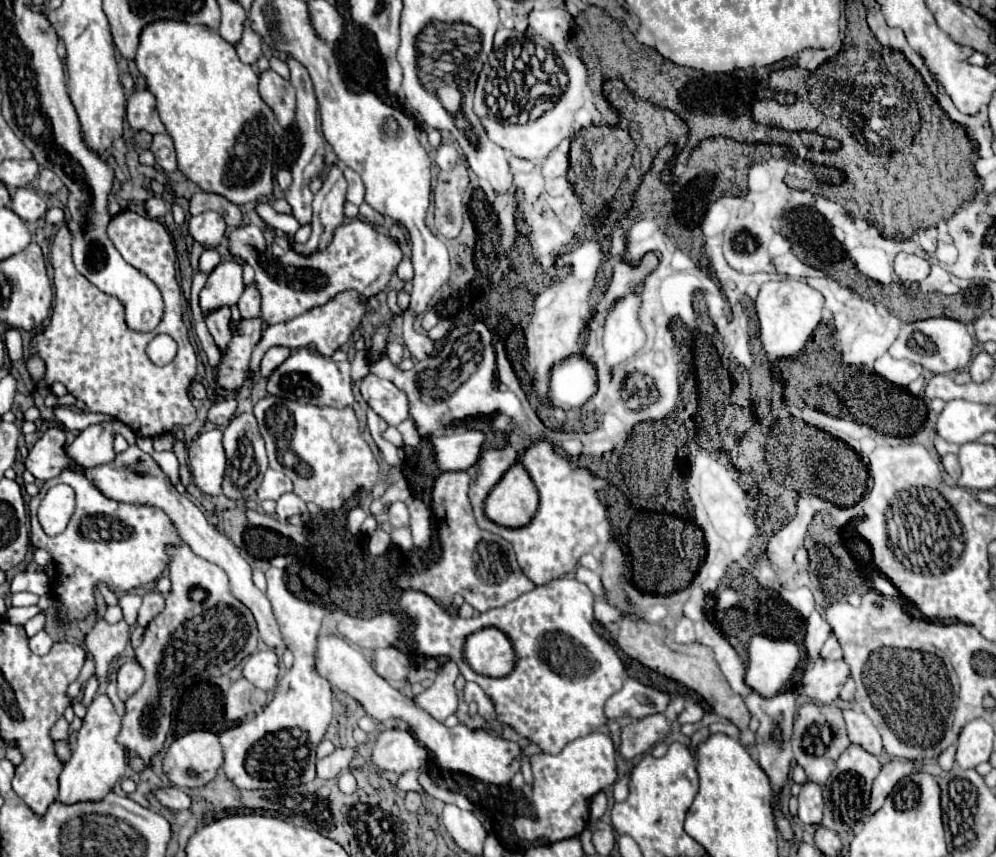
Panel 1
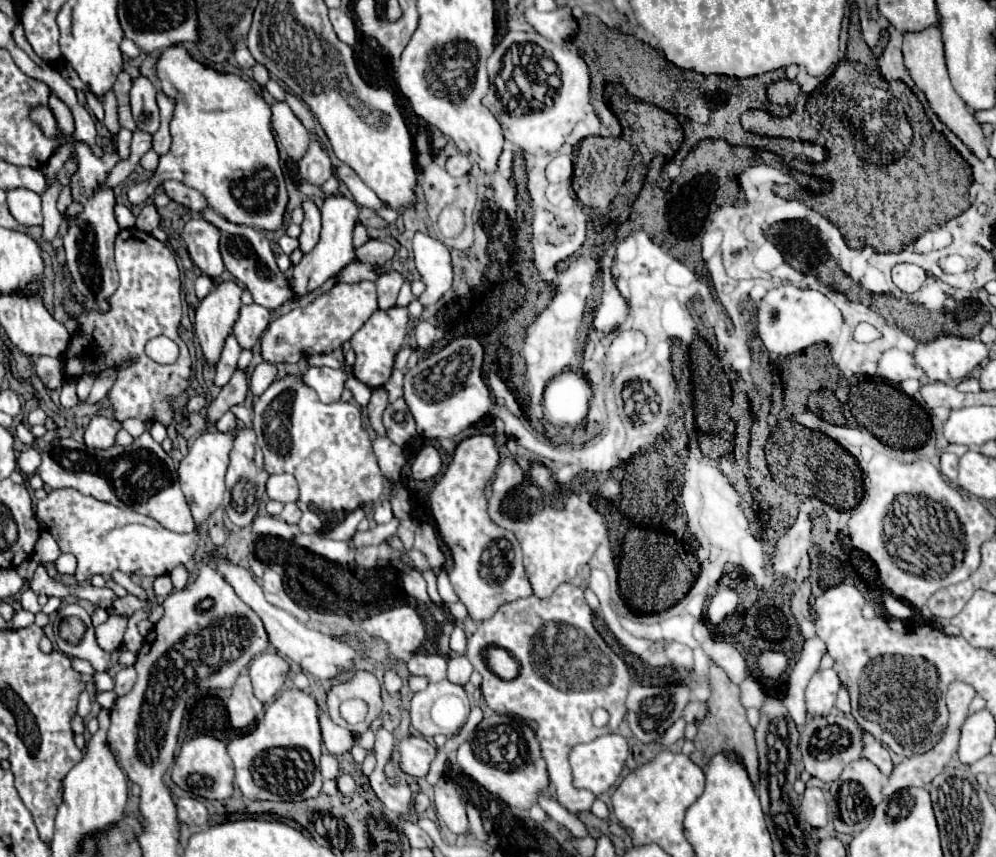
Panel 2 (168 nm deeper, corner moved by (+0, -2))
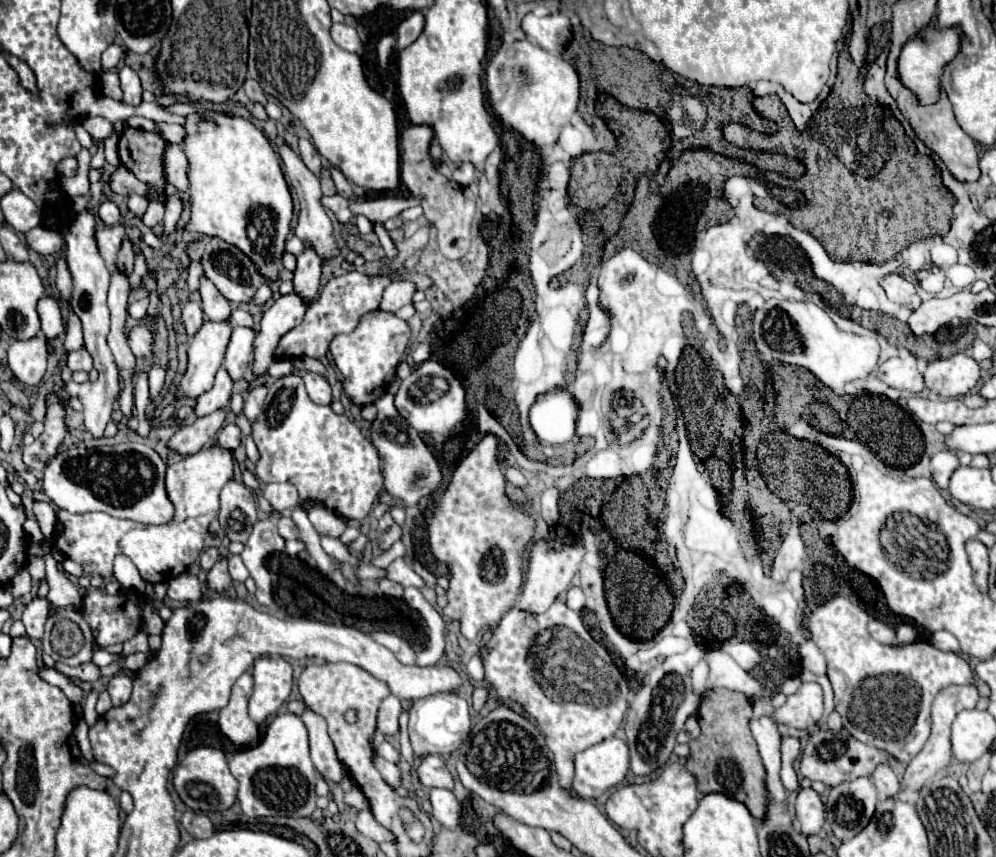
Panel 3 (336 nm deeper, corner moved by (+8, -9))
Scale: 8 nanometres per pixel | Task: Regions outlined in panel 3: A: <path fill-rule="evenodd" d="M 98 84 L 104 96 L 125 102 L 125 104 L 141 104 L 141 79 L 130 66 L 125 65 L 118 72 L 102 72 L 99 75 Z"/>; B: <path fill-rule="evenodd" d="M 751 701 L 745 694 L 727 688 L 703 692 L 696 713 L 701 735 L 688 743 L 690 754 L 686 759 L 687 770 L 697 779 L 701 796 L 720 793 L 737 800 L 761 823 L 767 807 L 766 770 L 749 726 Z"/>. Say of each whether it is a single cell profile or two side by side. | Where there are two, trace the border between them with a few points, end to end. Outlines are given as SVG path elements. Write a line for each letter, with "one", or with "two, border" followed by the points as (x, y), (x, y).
A: two, border (118, 72), (120, 86), (122, 100)
B: one

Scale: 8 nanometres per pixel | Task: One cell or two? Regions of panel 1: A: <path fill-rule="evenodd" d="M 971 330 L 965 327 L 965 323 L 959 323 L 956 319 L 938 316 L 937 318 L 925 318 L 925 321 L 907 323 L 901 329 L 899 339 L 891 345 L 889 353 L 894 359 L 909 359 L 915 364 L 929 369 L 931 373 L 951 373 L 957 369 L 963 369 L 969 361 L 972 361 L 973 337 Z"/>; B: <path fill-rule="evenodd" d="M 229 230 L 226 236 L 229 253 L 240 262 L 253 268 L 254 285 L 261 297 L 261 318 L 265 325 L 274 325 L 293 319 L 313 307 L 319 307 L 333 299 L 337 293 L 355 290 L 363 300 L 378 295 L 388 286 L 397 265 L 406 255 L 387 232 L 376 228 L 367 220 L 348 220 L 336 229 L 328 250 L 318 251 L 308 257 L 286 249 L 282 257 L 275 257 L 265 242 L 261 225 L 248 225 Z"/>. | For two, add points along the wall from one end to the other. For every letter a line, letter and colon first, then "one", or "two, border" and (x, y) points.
A: one
B: one

